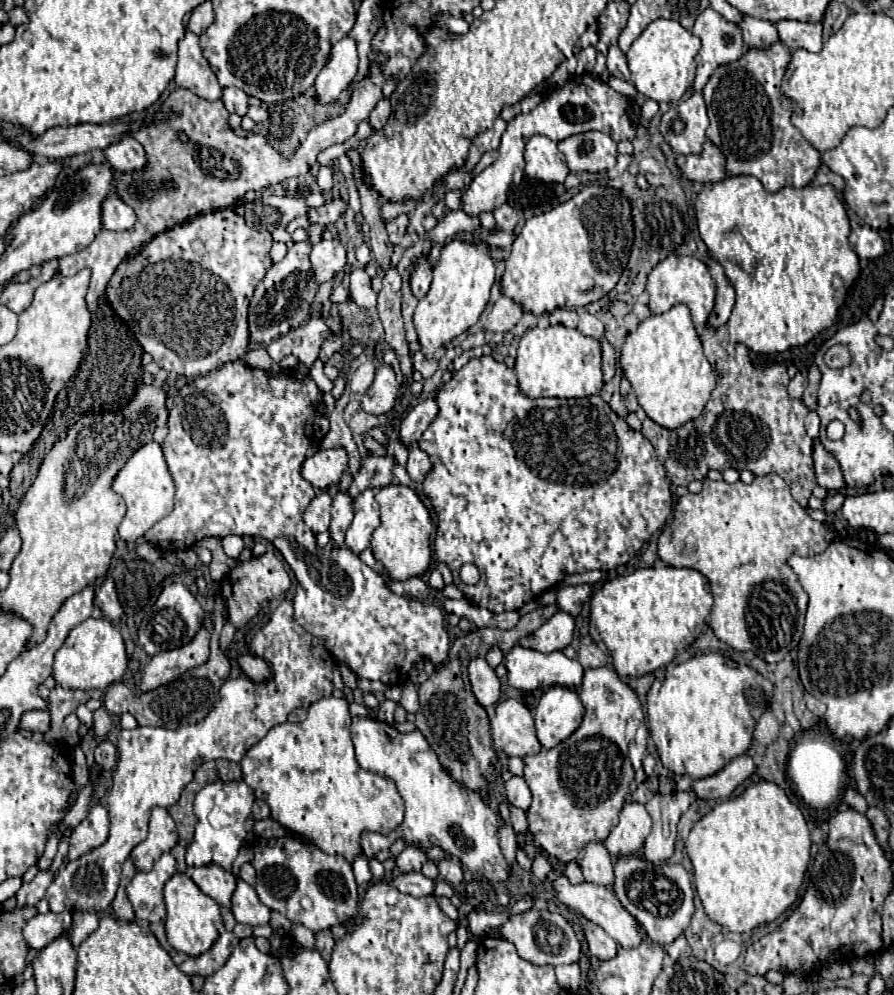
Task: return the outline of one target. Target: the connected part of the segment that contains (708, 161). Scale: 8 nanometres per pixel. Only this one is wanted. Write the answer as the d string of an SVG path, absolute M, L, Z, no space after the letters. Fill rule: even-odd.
M705 140L701 154L679 156L677 166L691 182L715 184L727 178L727 168L723 166L723 152L711 140ZM717 172L721 174L721 178L717 178Z

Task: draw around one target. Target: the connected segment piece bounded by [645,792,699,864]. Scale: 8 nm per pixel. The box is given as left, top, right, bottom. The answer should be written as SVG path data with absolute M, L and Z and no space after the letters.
M673 792L668 795L655 794L647 802L645 808L653 820L653 826L645 840L645 860L661 864L673 854L677 824L689 804L695 800L699 798L695 798L691 792Z

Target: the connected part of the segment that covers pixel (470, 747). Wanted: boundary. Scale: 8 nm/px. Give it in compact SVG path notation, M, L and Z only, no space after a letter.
M555 604L549 606L539 606L535 612L525 614L517 628L513 630L499 630L499 628L479 628L475 632L469 632L461 638L457 638L451 646L451 652L447 660L435 668L435 672L419 686L419 704L421 710L415 714L415 726L417 730L427 738L429 746L435 750L441 766L451 774L451 778L459 784L463 784L467 790L479 792L481 798L487 802L489 800L489 778L493 774L497 756L493 750L493 740L491 740L491 726L489 726L489 716L479 702L475 702L475 696L471 694L471 684L465 674L465 666L471 658L475 656L485 656L487 648L497 646L503 648L507 654L515 642L537 630L541 624L545 624L559 608Z

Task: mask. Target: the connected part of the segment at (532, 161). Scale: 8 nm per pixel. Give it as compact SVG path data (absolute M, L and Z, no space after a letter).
M531 136L525 146L525 174L543 182L563 184L569 176L569 168L557 144L547 136Z

